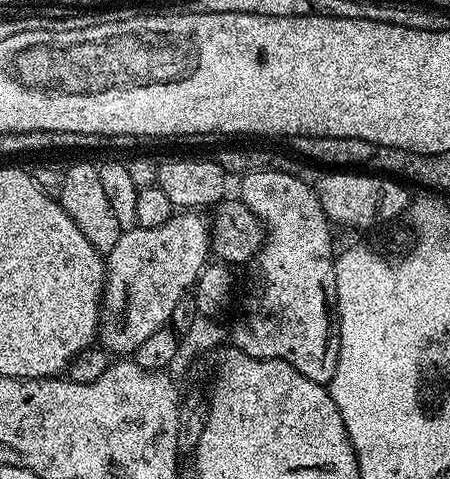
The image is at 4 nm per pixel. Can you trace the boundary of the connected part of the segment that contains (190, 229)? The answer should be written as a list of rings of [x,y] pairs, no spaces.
[[[192,209],[173,213],[166,225],[154,229],[129,227],[121,230],[118,245],[106,252],[104,273],[104,298],[102,300],[102,343],[113,356],[128,357],[136,352],[154,333],[169,326],[174,307],[195,288],[201,271],[210,263],[212,233],[210,223],[203,214]]]

